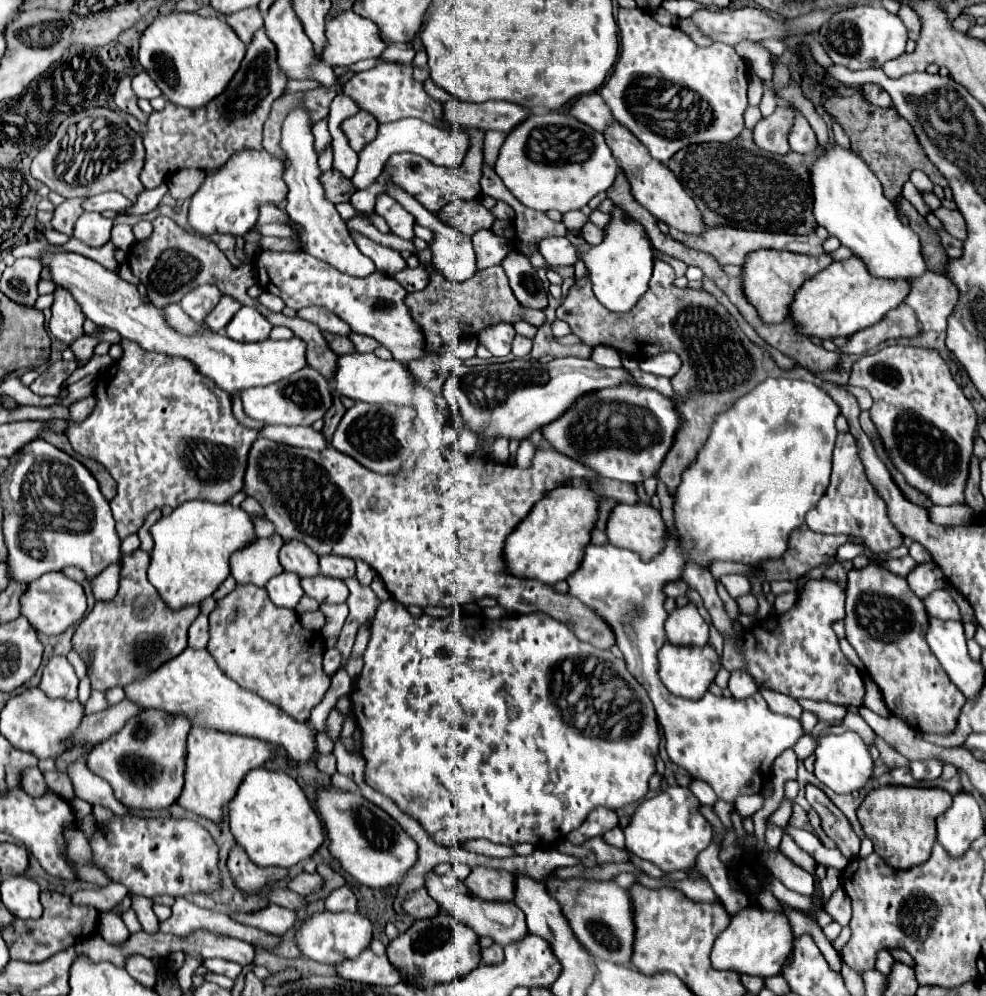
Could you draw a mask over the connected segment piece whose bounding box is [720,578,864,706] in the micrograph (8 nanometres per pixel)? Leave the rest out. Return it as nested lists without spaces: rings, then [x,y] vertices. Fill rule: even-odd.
[[[806,580],[794,608],[782,616],[770,616],[760,620],[740,636],[742,646],[724,642],[722,666],[726,670],[748,670],[758,686],[788,694],[792,698],[828,700],[834,704],[860,706],[864,696],[864,684],[860,670],[852,666],[838,646],[838,636],[832,630],[832,622],[844,618],[844,590],[828,580]]]

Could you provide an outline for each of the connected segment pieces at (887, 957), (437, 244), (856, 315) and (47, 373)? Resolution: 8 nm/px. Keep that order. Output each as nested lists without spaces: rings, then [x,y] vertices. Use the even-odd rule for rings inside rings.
[[[882,950],[878,952],[878,960],[876,960],[876,970],[880,970],[882,974],[888,974],[890,972],[890,966],[894,966],[894,958],[888,950]]]
[[[388,188],[388,194],[398,202],[402,204],[414,218],[418,224],[430,228],[434,232],[434,242],[432,242],[432,264],[438,272],[442,272],[448,280],[460,284],[468,278],[472,278],[476,274],[474,270],[474,262],[476,262],[476,254],[474,254],[474,248],[472,248],[472,240],[470,236],[464,236],[460,230],[454,230],[452,226],[446,226],[444,222],[438,222],[438,218],[434,218],[432,212],[426,212],[410,194],[406,194],[404,190],[400,188]]]
[[[852,256],[842,262],[832,262],[826,270],[814,274],[814,278],[808,278],[800,286],[798,294],[794,294],[794,302],[790,302],[790,320],[794,322],[794,330],[806,334],[806,338],[830,340],[836,336],[852,336],[880,322],[892,308],[898,308],[908,292],[910,284],[874,278],[866,272],[862,260]]]
[[[58,360],[54,364],[50,364],[32,384],[30,384],[30,390],[34,394],[40,394],[40,396],[60,396],[60,384],[76,370],[76,362],[64,362],[64,360]]]

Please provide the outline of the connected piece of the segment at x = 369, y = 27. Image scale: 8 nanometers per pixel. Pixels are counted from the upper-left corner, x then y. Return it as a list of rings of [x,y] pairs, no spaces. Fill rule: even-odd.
[[[348,10],[326,22],[322,62],[330,66],[350,66],[358,60],[378,58],[386,46],[374,22]]]

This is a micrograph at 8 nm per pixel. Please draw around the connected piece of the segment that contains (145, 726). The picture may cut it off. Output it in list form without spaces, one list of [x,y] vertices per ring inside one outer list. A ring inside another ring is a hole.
[[[144,710],[132,718],[118,734],[98,742],[88,758],[88,768],[110,782],[116,798],[134,810],[162,810],[176,802],[184,784],[186,736],[190,722],[162,710]]]

